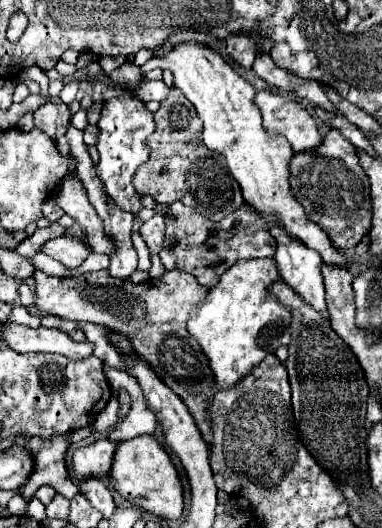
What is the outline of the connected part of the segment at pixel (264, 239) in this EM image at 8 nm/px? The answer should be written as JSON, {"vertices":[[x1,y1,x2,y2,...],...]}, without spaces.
{"vertices":[[175,202,165,216,165,226,167,238,161,250,161,262,167,270,177,268,193,274,205,288,213,288,221,274,243,258,273,258,275,254,275,238,267,230,255,226,255,210,247,204,221,222,211,222,201,212,195,212,195,208]]}

